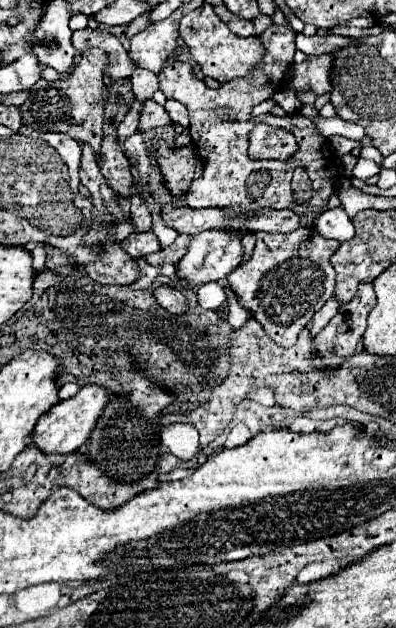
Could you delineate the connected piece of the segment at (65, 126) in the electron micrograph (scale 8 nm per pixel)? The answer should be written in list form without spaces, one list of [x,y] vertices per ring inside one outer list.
[[[86,48],[74,70],[62,80],[38,80],[30,88],[28,100],[22,104],[22,122],[40,132],[62,132],[72,136],[80,144],[90,144],[96,154],[100,154],[102,140],[102,118],[104,118],[104,68],[108,64],[108,52],[102,48]]]

